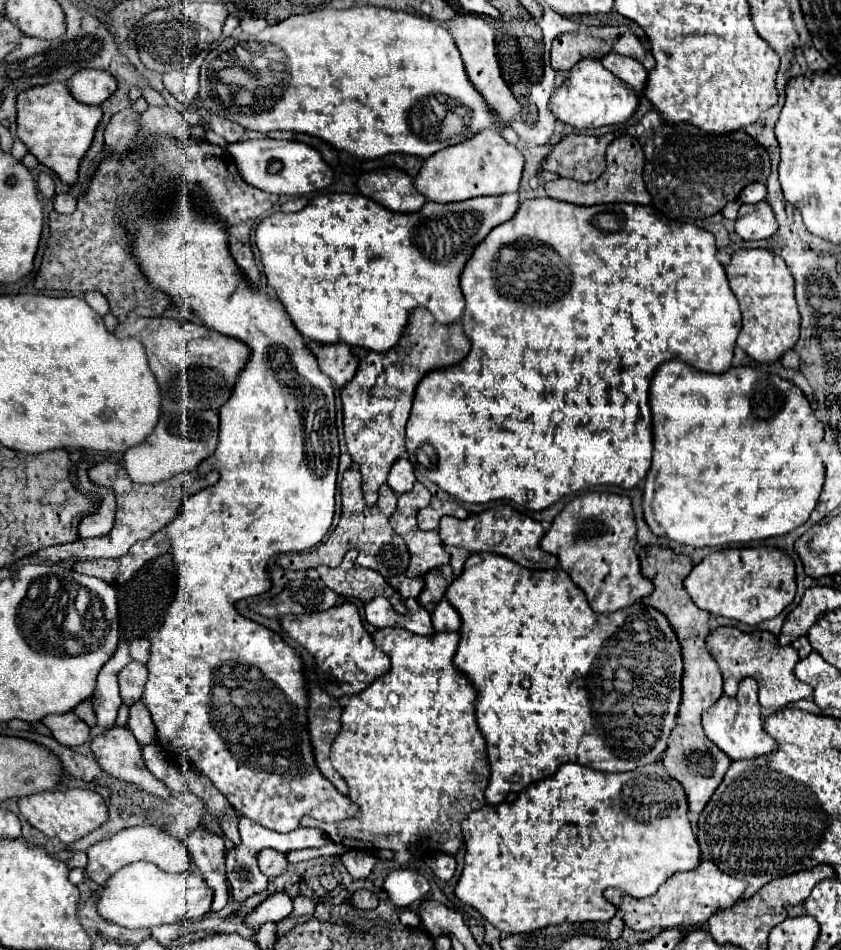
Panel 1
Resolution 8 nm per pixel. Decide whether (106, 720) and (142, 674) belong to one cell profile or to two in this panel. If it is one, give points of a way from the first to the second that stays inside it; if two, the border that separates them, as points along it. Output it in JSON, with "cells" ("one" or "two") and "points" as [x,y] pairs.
{"cells":"two","points":[[123,702],[120,697],[117,676],[118,673],[122,669],[124,669],[124,667],[126,667],[126,665],[128,665],[130,661],[133,660]]}

